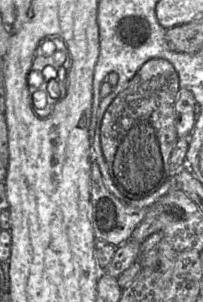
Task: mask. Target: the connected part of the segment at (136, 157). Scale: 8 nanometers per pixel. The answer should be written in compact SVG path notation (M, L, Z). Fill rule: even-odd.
M152 58L139 68L106 109L100 128L103 160L108 166L112 183L127 199L144 199L171 178L169 160L179 138L175 127L175 102L179 89L179 77L174 66L166 59Z

